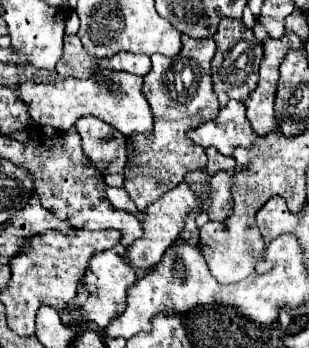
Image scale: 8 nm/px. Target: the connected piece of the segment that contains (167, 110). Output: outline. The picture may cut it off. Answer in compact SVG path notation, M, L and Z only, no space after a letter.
M182 36L182 50L178 56L152 56L152 70L144 76L142 94L152 108L154 130L152 134L134 134L126 142L128 160L124 172L124 190L134 200L138 210L144 210L162 194L178 186L184 180L186 172L206 168L204 148L194 144L182 144L182 136L186 130L214 120L220 112L210 76L210 60L214 52L216 44L212 38L194 40L190 36Z

